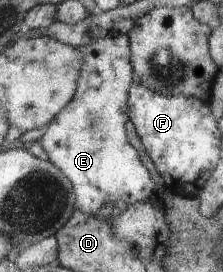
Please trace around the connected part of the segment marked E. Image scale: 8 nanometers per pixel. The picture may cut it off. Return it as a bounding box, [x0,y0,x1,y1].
[37,31,155,216]

